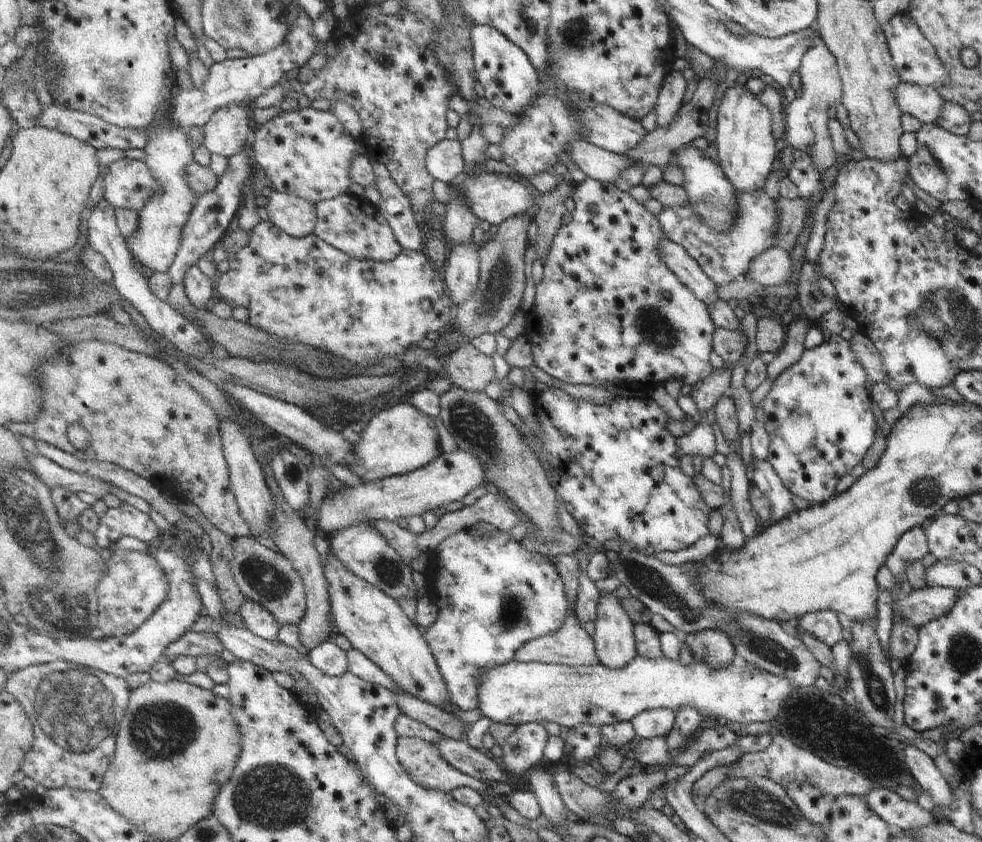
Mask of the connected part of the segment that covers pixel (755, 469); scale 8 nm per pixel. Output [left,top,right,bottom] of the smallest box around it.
[748,460,795,523]

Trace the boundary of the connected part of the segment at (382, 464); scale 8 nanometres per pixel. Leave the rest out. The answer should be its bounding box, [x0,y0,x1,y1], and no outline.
[349,403,441,482]

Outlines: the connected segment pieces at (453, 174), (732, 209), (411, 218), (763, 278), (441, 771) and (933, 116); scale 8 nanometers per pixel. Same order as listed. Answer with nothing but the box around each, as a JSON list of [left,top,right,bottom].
[[427,139,465,185],[674,144,736,230],[372,159,425,251],[745,246,797,288],[397,737,499,804],[893,82,945,125]]

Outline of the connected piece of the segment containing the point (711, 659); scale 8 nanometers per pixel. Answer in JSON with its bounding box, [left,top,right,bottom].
[687,630,736,667]

